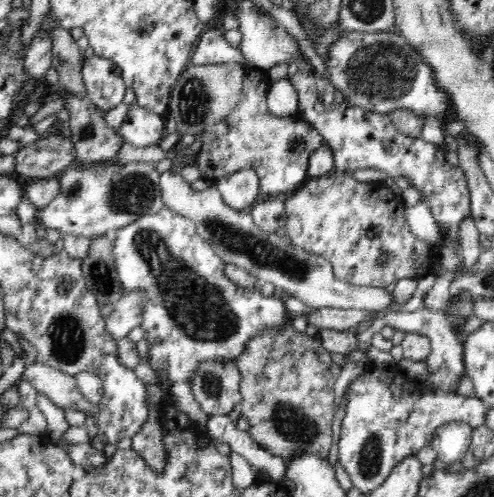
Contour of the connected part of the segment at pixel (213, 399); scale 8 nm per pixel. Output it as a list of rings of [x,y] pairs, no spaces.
[[[204,361],[191,376],[196,402],[208,415],[228,415],[241,401],[240,371],[235,361]]]

